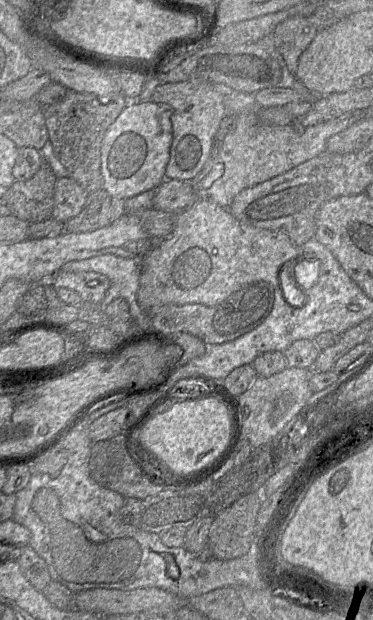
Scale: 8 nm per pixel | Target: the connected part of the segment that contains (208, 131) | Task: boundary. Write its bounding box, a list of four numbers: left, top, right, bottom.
[150,79,227,181]

